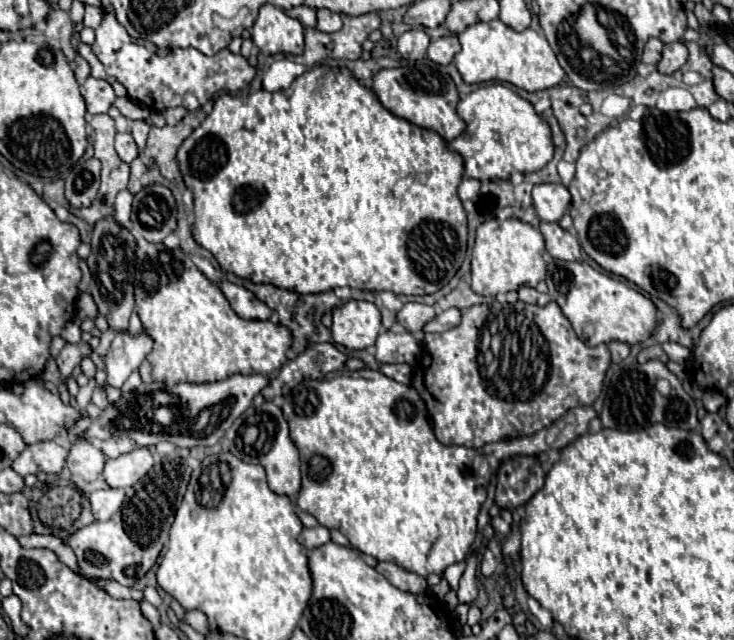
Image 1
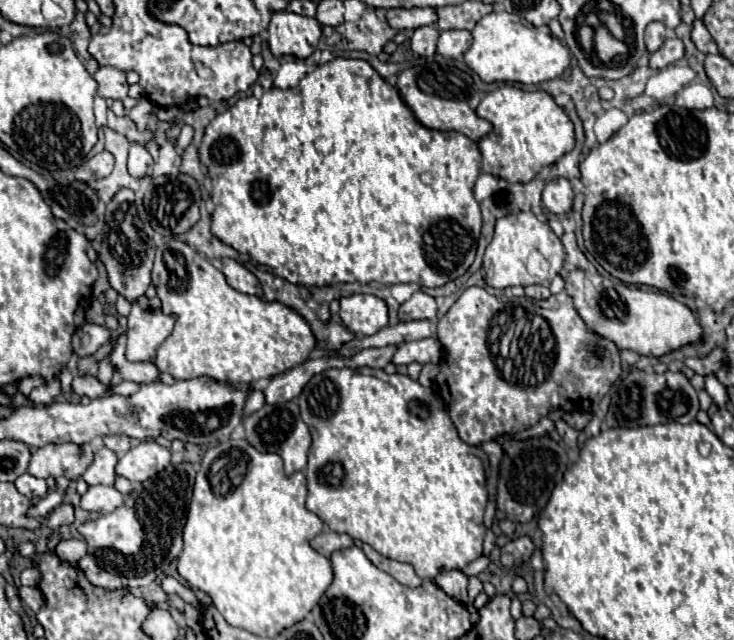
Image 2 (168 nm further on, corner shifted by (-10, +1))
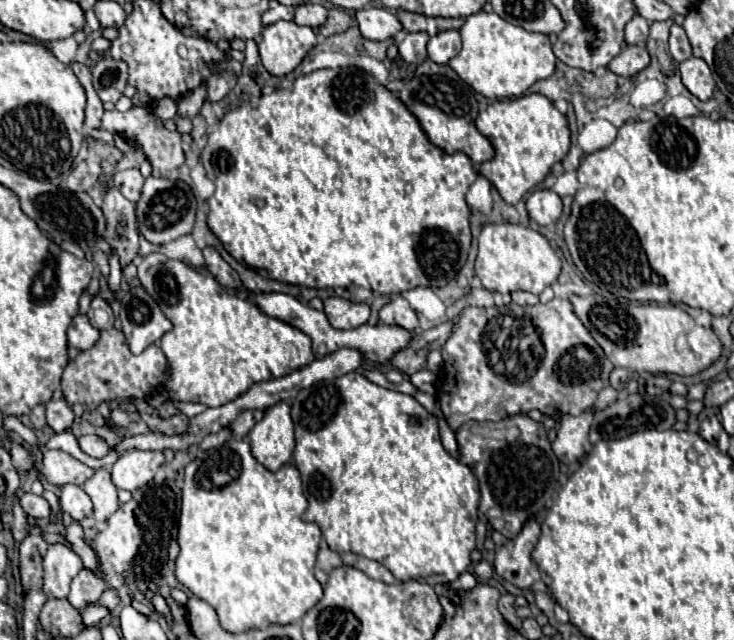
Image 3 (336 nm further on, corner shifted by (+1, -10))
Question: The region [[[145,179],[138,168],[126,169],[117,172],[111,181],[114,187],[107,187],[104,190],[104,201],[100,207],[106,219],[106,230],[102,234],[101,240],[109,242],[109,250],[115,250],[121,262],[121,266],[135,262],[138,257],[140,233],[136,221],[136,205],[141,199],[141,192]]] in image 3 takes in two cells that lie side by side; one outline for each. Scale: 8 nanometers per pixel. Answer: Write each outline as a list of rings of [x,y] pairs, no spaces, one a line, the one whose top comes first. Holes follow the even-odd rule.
[[[138,168],[126,169],[117,172],[111,181],[114,188],[117,188],[129,202],[136,204],[141,199],[141,192],[145,179]]]
[[[114,187],[104,190],[104,201],[100,207],[106,219],[106,230],[101,240],[109,242],[109,250],[115,250],[121,266],[135,262],[138,257],[140,233],[136,221],[136,204],[132,204]]]

